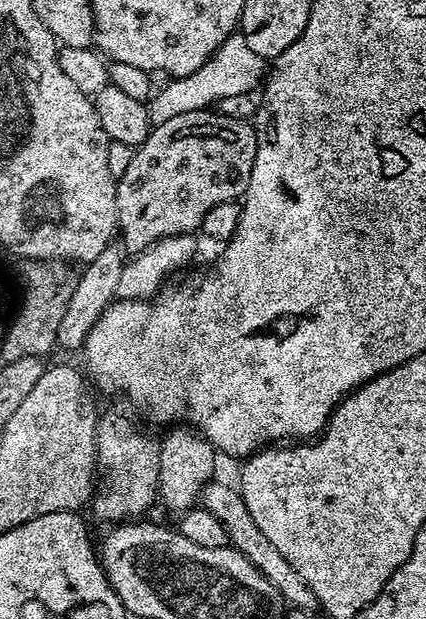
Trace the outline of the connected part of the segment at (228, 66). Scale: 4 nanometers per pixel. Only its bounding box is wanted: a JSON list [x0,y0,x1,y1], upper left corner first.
[146,34,265,125]

